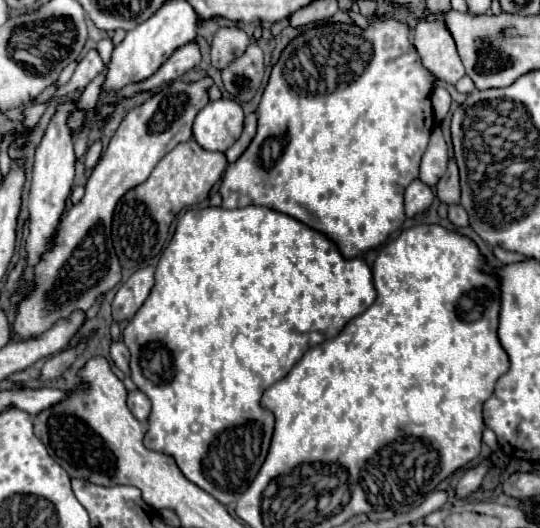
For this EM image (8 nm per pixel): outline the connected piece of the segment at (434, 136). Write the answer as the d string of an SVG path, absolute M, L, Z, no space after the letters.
M439 126L433 128L431 132L431 140L429 146L421 158L421 170L419 170L419 180L427 186L435 186L439 182L439 178L445 174L447 170L447 144L443 140L443 132Z

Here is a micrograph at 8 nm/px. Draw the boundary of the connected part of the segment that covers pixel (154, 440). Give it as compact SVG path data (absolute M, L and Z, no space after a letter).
M245 206L245 208L235 208L235 210L225 210L225 208L203 208L203 210L187 210L179 220L175 234L169 242L169 246L163 250L157 270L155 270L155 286L145 300L145 304L139 308L139 318L137 314L133 320L125 326L123 330L123 342L127 344L131 352L131 380L137 384L137 388L147 394L151 400L151 414L149 414L149 428L143 438L145 446L155 452L163 452L175 458L179 470L183 476L197 484L201 490L211 494L215 500L221 504L231 504L235 502L251 484L251 480L257 476L261 464L265 462L269 442L273 436L273 416L267 416L267 410L259 406L261 394L275 382L283 380L287 372L303 358L305 346L307 350L337 336L343 326L359 316L359 312L365 312L375 300L375 288L371 284L371 270L361 258L353 260L343 260L339 254L337 246L323 236L321 232L305 226L299 220L293 220L287 214L269 210L269 208L259 208L259 206Z

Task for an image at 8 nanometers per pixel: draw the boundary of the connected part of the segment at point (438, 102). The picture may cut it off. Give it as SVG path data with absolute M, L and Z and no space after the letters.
M435 88L433 94L431 94L431 102L433 102L433 112L435 112L435 118L437 122L441 122L447 112L449 112L449 106L451 106L451 96L445 88Z

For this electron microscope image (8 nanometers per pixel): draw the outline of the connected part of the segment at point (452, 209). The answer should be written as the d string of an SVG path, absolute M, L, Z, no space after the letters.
M459 204L449 206L449 220L451 220L451 224L457 226L457 228L469 226L469 222L467 222L467 212L465 212L463 206L459 206Z

